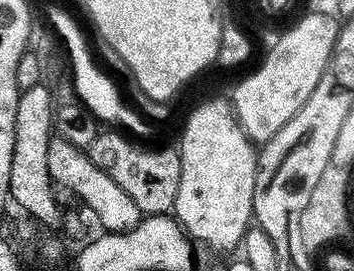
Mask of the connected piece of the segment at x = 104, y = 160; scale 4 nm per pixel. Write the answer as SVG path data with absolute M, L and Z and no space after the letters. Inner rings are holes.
M118 129L99 130L96 141L88 148L92 165L100 173L108 173L132 201L143 216L171 214L176 205L176 192L180 189L180 157L177 150L171 147L145 147L145 142L131 137Z

